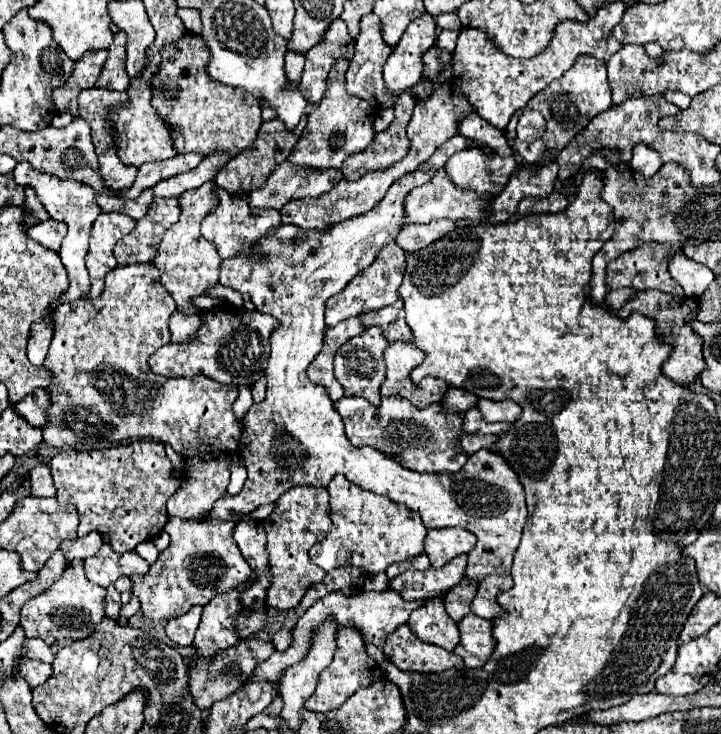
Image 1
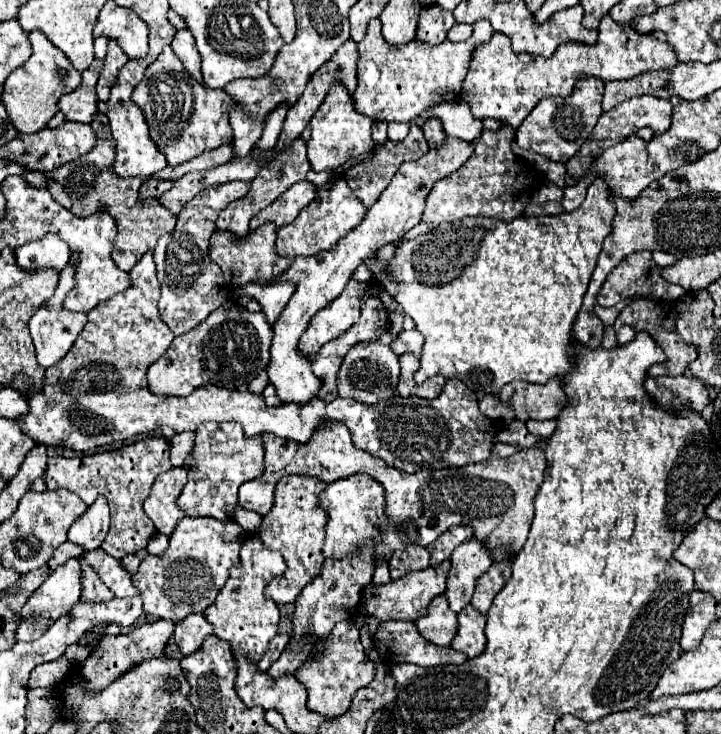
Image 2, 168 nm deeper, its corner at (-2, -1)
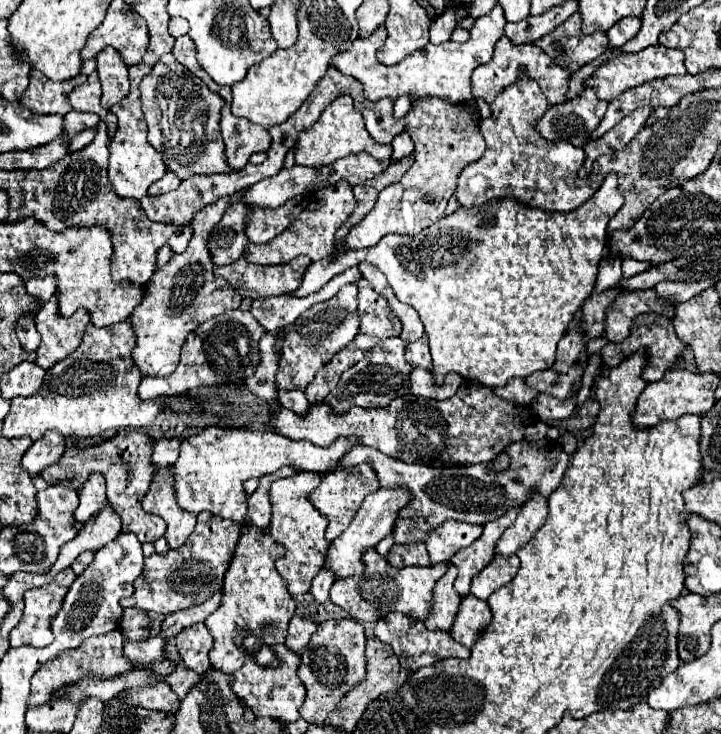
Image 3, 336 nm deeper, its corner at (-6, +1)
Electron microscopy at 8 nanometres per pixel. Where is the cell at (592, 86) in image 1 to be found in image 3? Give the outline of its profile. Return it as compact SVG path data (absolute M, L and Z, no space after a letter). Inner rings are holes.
M588 87L580 99L552 105L538 121L538 131L548 141L568 141L574 147L582 147L590 141L590 133L598 127L606 113L608 103L596 97L596 91Z

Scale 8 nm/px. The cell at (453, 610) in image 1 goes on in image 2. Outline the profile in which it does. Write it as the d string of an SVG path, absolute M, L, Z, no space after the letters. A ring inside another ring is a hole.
M476 537L460 545L452 553L450 561L452 561L452 571L448 577L446 599L450 603L450 609L454 613L460 613L460 609L470 605L478 577L490 569L492 561Z

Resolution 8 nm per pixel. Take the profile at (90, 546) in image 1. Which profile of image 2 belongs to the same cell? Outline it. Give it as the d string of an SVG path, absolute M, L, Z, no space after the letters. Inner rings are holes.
M98 497L92 507L68 529L68 541L82 545L84 551L98 549L108 533L108 505L104 497Z

